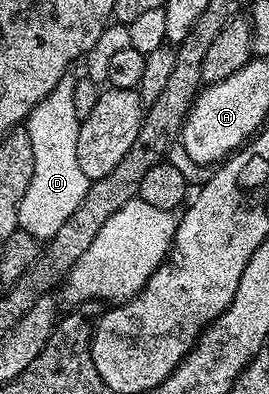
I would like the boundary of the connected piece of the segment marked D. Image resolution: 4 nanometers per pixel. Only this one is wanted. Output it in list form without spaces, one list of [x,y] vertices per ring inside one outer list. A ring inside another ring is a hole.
[[[65,74],[35,104],[33,111],[23,123],[23,129],[31,136],[31,152],[35,152],[35,168],[31,172],[31,184],[27,184],[27,192],[23,200],[19,200],[17,209],[17,225],[22,230],[31,232],[39,240],[48,240],[63,228],[65,221],[79,208],[79,200],[87,192],[90,179],[83,176],[83,168],[79,168],[79,160],[75,153],[75,144],[79,144],[79,128],[81,118],[75,116],[75,84],[78,75]]]

